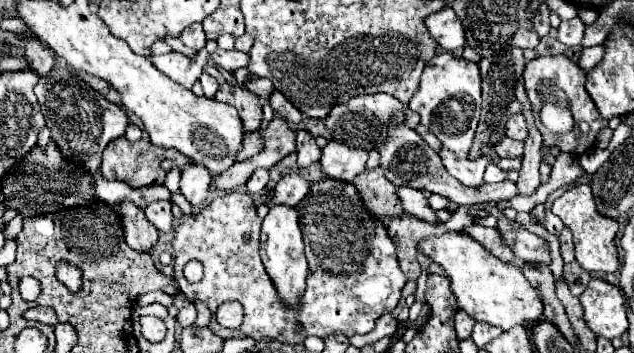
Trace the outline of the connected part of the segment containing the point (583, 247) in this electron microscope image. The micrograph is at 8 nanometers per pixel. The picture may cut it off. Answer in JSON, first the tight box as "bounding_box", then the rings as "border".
{"bounding_box":[552,184,618,274],"border":[[[588,184],[576,186],[568,192],[564,192],[558,200],[554,200],[552,212],[564,222],[566,228],[570,228],[574,236],[574,248],[576,248],[576,262],[588,270],[588,272],[602,272],[602,274],[612,274],[618,270],[618,250],[614,244],[616,232],[618,232],[618,222],[606,216],[600,216],[596,212],[596,204],[590,192]]]}

